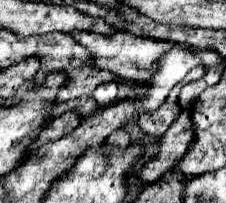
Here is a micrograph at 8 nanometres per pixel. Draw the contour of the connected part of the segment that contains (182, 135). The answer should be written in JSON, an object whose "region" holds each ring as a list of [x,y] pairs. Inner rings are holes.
{"region":[[[182,111],[180,117],[166,131],[166,135],[160,139],[158,155],[142,167],[140,179],[146,183],[156,183],[160,177],[170,173],[176,161],[180,161],[180,157],[188,153],[188,145],[192,145],[192,141],[194,141],[192,115],[188,111]]]}

